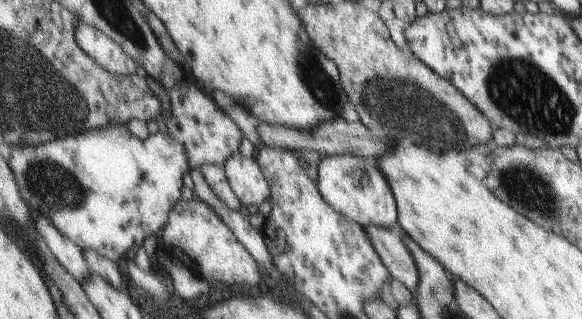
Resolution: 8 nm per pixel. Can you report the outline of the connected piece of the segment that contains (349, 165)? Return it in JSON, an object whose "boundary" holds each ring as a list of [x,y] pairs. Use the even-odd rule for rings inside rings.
{"boundary":[[[325,155],[317,163],[317,192],[341,216],[363,227],[392,229],[397,226],[395,202],[391,192],[375,170],[372,159],[351,155]]]}

